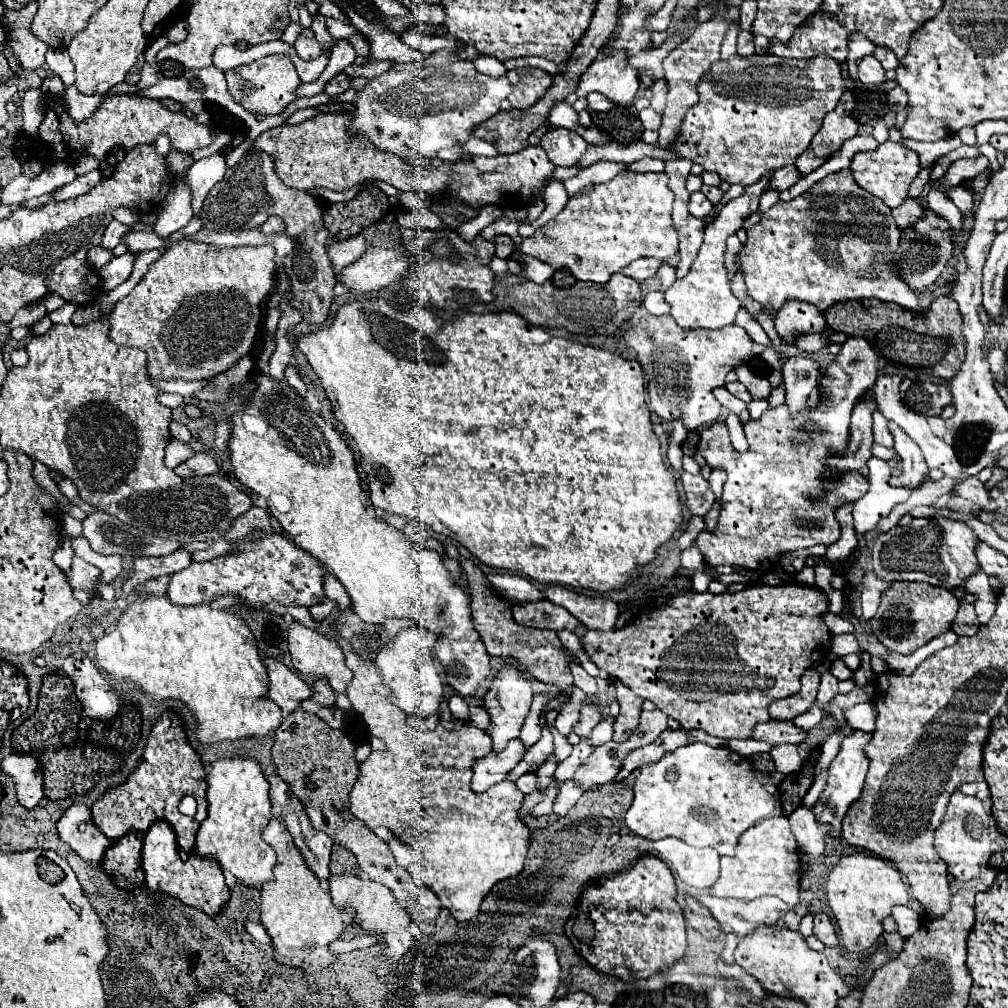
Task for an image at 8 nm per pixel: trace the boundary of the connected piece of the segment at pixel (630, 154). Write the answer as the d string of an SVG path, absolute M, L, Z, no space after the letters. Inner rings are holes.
M617 141L603 145L603 147L589 147L589 151L581 157L579 165L581 167L589 167L597 161L617 161L617 163L633 163L639 161L641 157L651 155L657 159L667 157L667 153L661 153L659 147L653 145L645 145L643 141L635 141L631 145L619 145Z

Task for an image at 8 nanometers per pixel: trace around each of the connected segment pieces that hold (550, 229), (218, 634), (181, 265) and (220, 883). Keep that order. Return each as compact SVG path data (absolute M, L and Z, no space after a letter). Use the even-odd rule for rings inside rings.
M621 173L615 175L611 181L595 185L589 193L575 195L567 201L563 211L549 221L547 225L539 227L531 237L523 239L521 251L525 255L537 257L545 263L549 263L553 269L567 267L571 273L581 281L593 281L593 283L607 283L613 273L619 273L625 265L639 257L657 257L667 259L677 253L677 231L671 221L671 207L673 207L675 195L671 193L667 185L665 173Z
M139 595L131 603L126 597L117 601L121 607L119 625L113 633L103 635L95 645L99 667L111 679L133 679L139 681L141 689L153 699L171 697L191 705L199 721L197 737L201 743L261 737L273 733L279 727L283 719L281 709L265 697L267 671L259 657L255 637L249 625L237 613L231 613L227 609L213 609L211 601L205 601L203 605L171 605L171 601L167 601L167 595Z
M181 239L153 261L135 285L135 289L121 299L109 315L109 339L117 345L137 347L147 353L147 371L155 379L167 381L197 381L215 377L231 367L239 357L249 355L261 319L261 301L273 289L275 249L261 247L233 247L215 249L213 245Z
M163 819L155 821L143 839L143 871L145 871L145 885L149 887L151 895L157 897L157 891L163 891L171 897L181 899L183 903L205 911L207 915L219 913L221 905L229 899L229 887L223 877L223 869L215 865L215 861L207 861L197 853L189 851L187 861L181 859L177 847L177 835L169 823Z

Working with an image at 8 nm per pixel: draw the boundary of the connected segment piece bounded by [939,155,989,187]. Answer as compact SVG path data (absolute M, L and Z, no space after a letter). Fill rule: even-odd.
M979 155L975 159L957 159L953 161L945 175L939 179L941 185L945 187L957 187L963 183L963 179L971 179L971 177L977 177L979 173L983 173L985 169L989 167L989 161L985 155Z

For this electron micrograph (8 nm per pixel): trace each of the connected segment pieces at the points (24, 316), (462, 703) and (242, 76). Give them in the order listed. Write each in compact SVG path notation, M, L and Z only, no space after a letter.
M43 301L33 303L33 305L27 305L27 307L23 307L23 309L17 311L17 315L15 315L15 317L11 319L11 323L9 323L9 329L19 327L19 325L33 325L35 321L39 321L39 319L45 317L45 315L47 315L47 311L45 311Z
M453 695L449 699L449 709L451 709L453 717L459 719L459 721L467 719L467 715L469 715L469 703L463 697L459 697L459 695Z
M267 55L249 65L239 65L235 69L225 71L225 77L233 101L245 107L247 111L259 111L263 115L281 113L295 99L295 89L301 85L301 79L289 55Z

